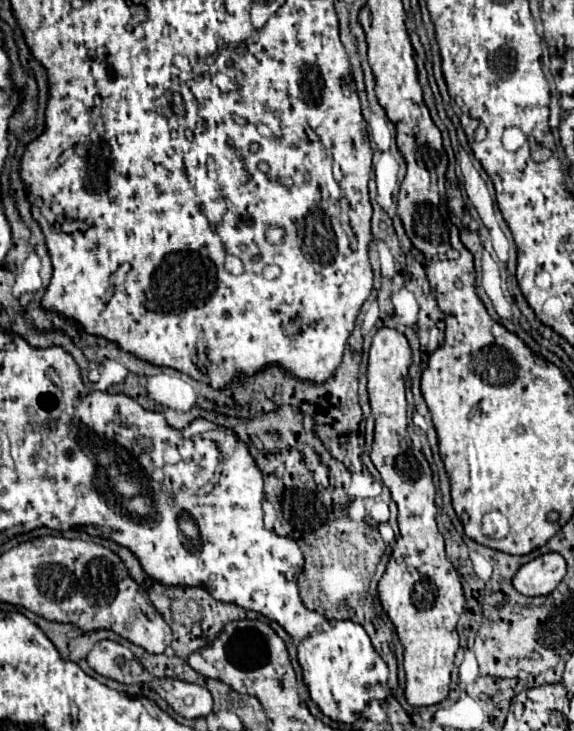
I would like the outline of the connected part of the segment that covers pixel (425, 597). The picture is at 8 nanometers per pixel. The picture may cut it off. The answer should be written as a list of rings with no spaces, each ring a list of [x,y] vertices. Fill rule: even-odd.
[[[380,328],[370,346],[370,360],[368,360],[368,396],[372,406],[372,416],[376,418],[376,432],[372,444],[370,458],[376,470],[382,476],[384,486],[390,490],[396,506],[398,506],[398,526],[400,526],[400,540],[396,542],[392,556],[396,562],[390,562],[380,584],[378,594],[384,612],[396,626],[398,638],[404,646],[404,670],[406,670],[406,700],[412,706],[432,706],[442,702],[448,696],[450,686],[450,672],[454,666],[454,654],[458,650],[458,632],[456,622],[464,610],[464,594],[460,576],[454,570],[452,562],[444,552],[444,538],[436,526],[436,488],[432,482],[432,470],[422,452],[414,452],[408,440],[408,418],[406,418],[406,396],[404,386],[408,378],[408,368],[412,364],[412,350],[406,336],[394,328]]]

